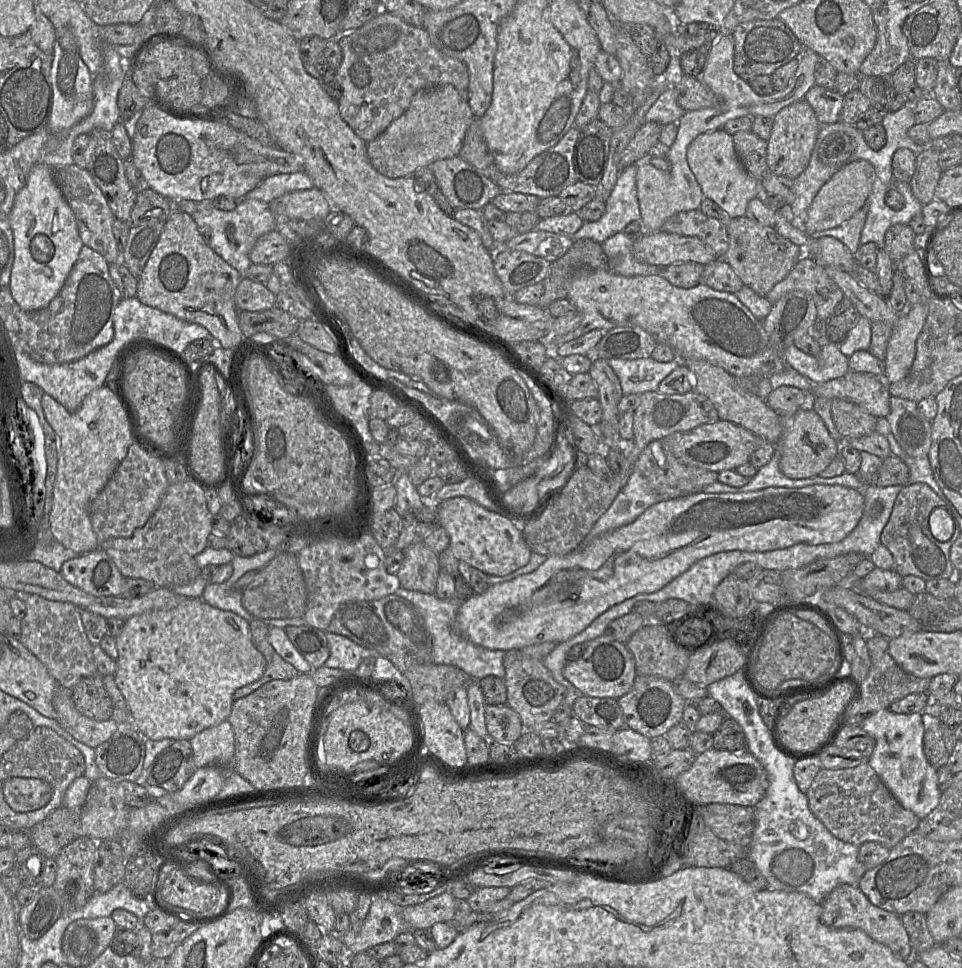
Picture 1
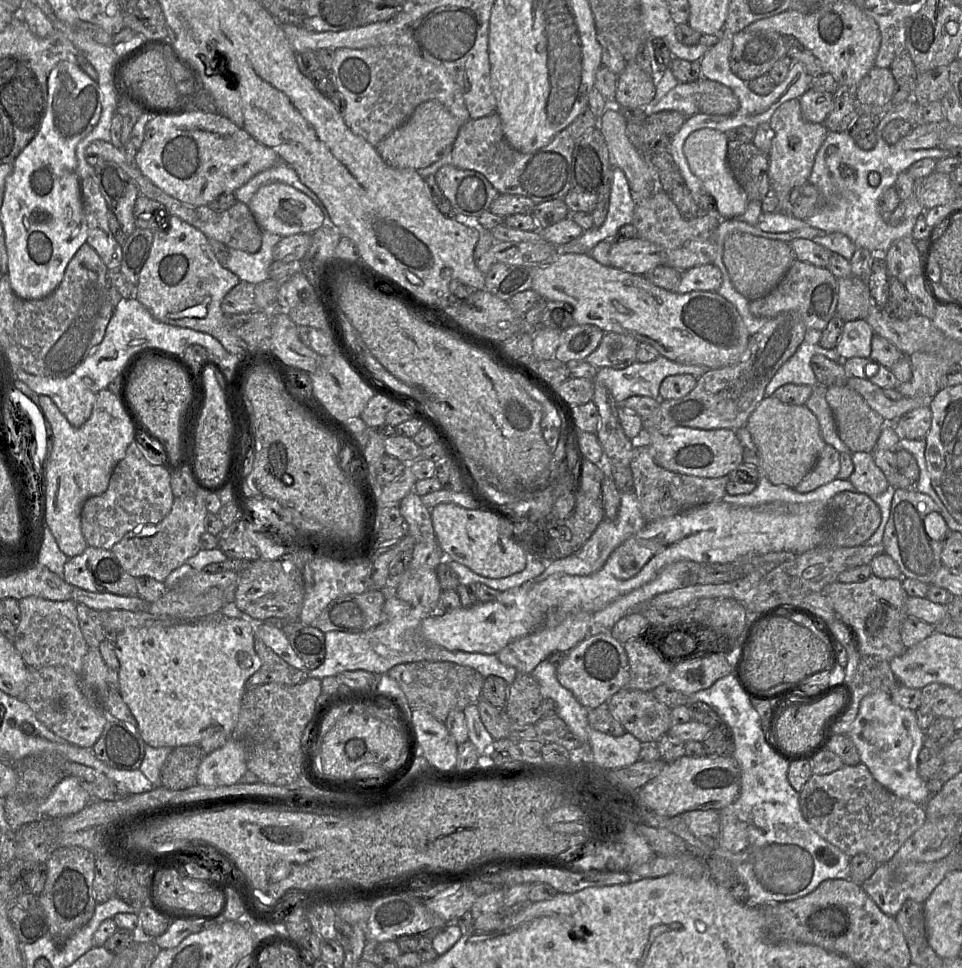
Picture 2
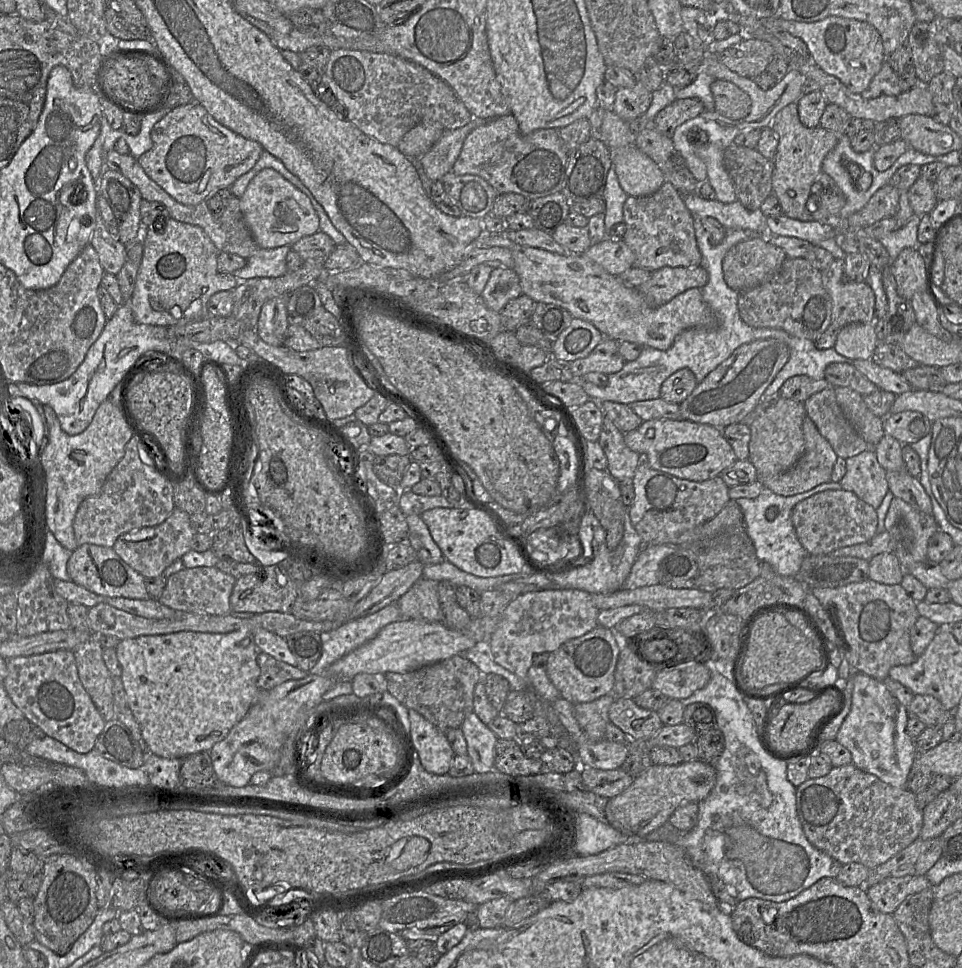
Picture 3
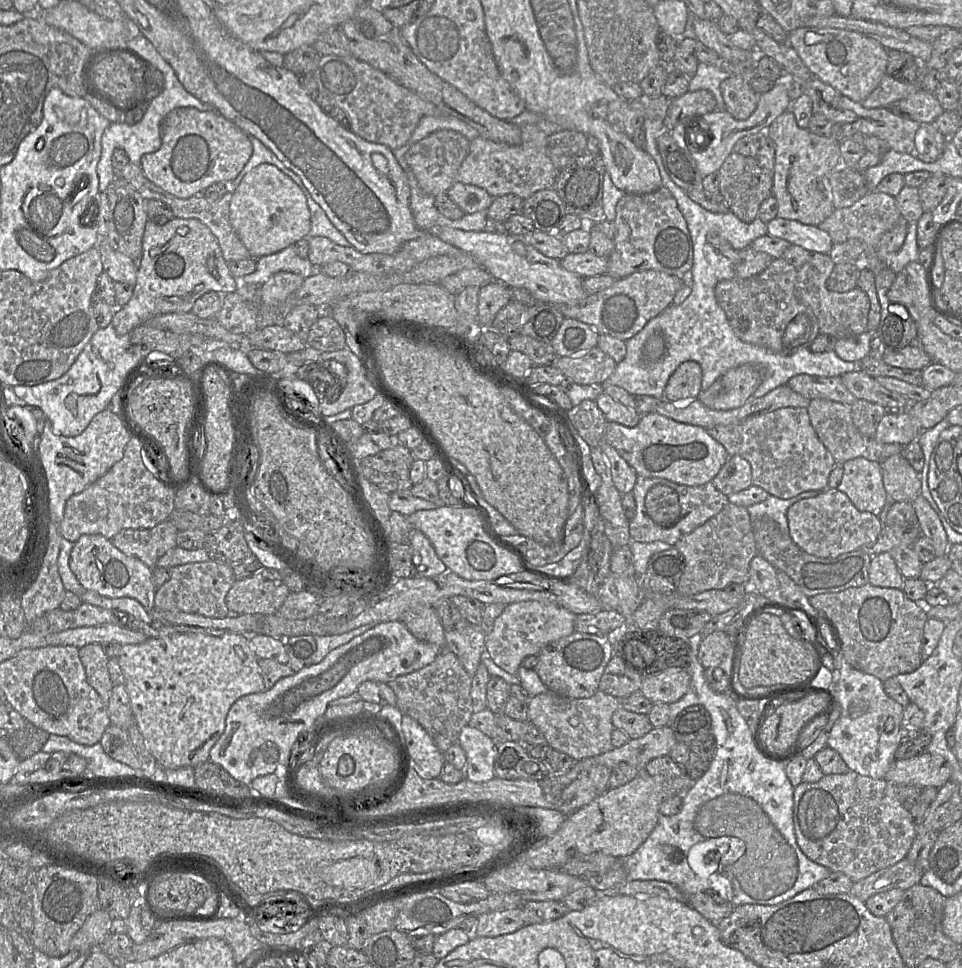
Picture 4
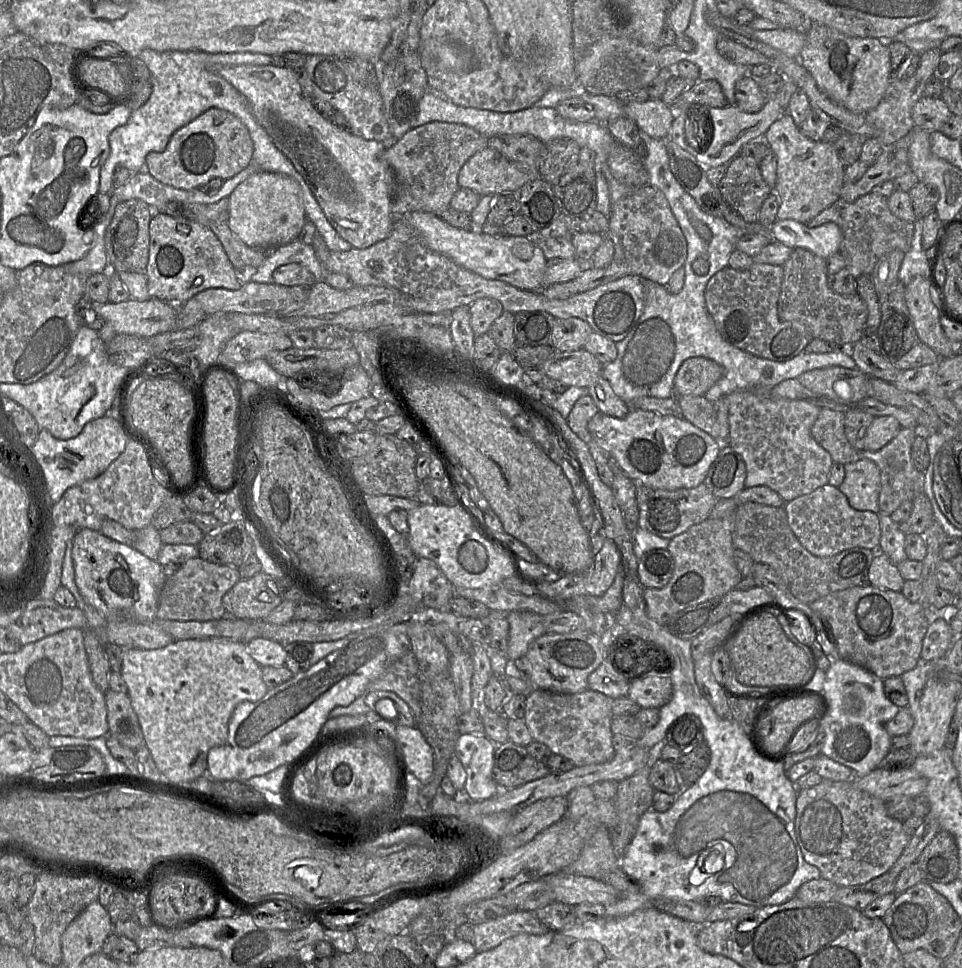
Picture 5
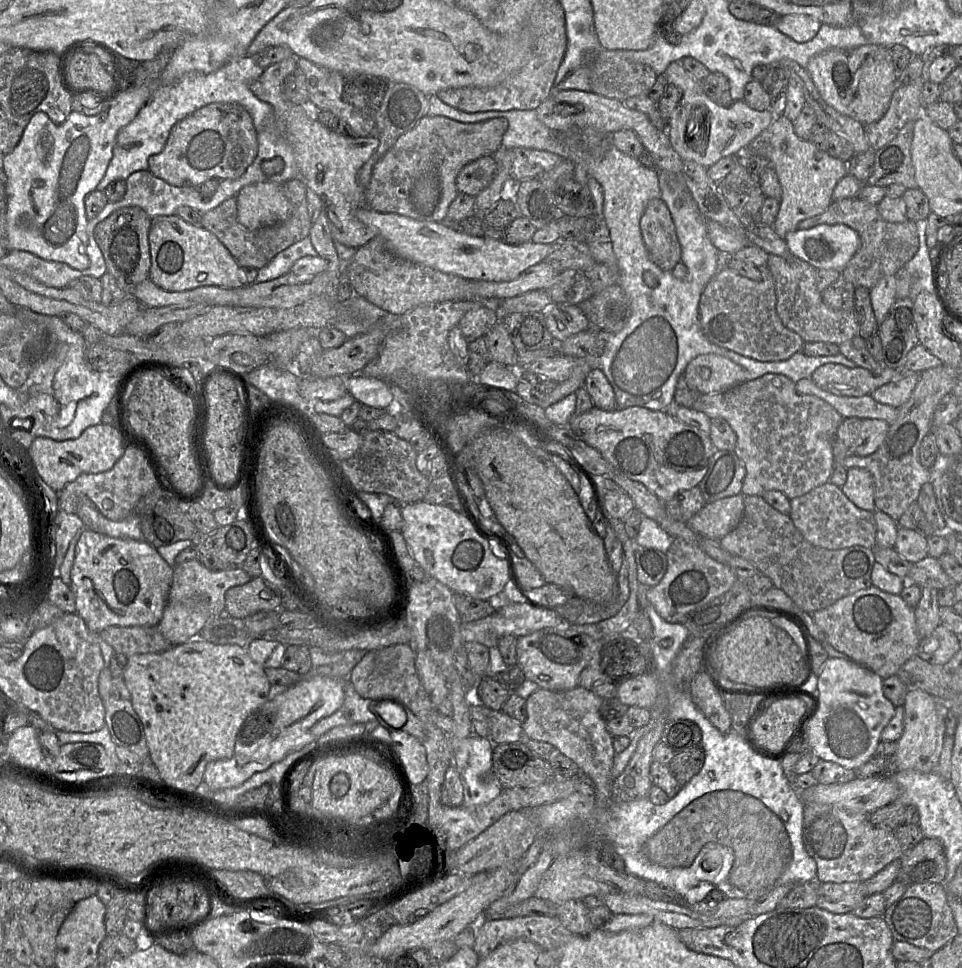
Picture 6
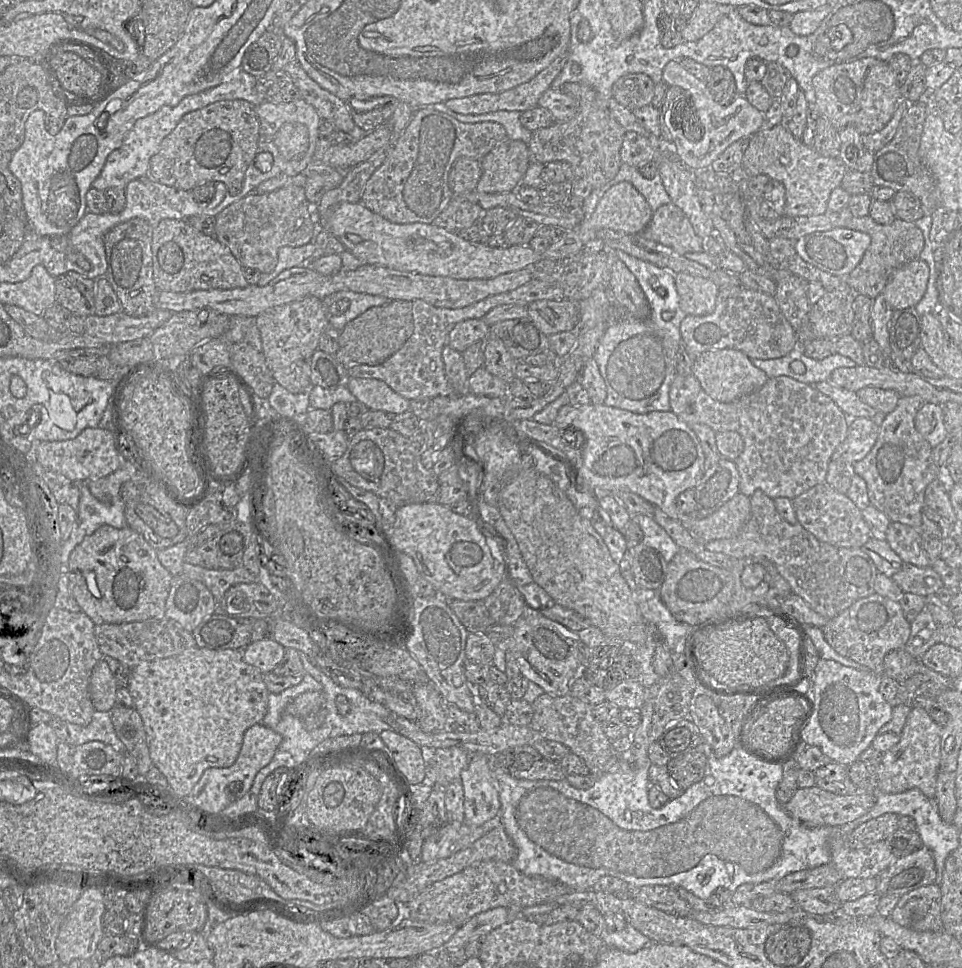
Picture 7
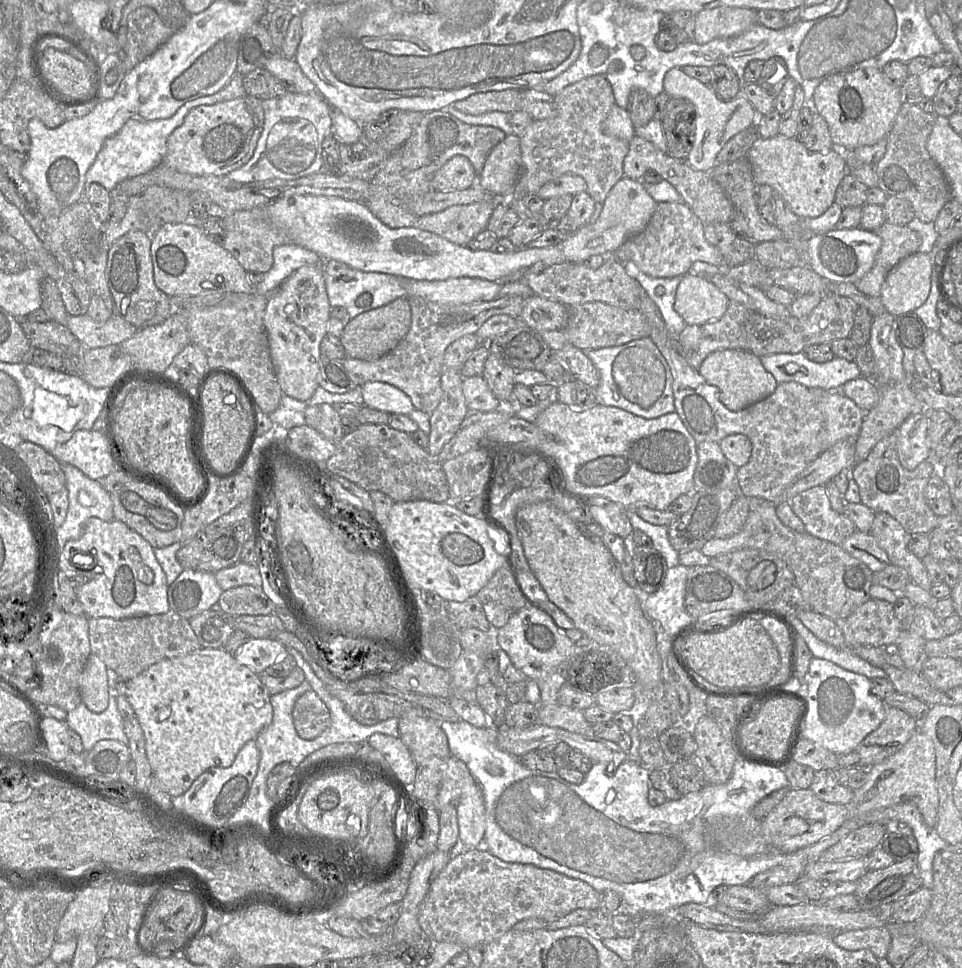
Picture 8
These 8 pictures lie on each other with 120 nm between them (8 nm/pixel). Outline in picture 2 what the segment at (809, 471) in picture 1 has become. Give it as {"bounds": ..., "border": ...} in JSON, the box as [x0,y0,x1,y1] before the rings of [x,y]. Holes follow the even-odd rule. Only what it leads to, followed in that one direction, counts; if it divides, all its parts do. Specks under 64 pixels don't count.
{"bounds":[746,396,826,487],"border":[[[765,396],[750,415],[746,427],[757,446],[761,474],[775,485],[795,487],[815,466],[826,443],[817,417],[804,405],[791,405]]]}

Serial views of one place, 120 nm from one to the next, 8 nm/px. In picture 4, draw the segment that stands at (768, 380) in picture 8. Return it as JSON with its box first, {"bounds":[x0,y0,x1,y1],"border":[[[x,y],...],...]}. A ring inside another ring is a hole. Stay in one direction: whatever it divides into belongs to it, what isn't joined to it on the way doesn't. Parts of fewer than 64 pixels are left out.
{"bounds":[664,361,702,403],"border":[[[695,361],[681,363],[670,376],[664,390],[664,398],[673,403],[686,403],[700,394],[702,369]]]}

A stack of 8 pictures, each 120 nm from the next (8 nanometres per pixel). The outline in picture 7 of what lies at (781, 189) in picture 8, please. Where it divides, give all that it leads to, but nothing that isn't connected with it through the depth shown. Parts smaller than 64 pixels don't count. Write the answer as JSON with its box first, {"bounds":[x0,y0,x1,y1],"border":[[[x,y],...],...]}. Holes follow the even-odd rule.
{"bounds":[742,123,849,216],"border":[[[785,123],[764,126],[750,137],[742,167],[747,176],[764,174],[785,186],[785,216],[816,216],[826,212],[832,191],[849,170],[840,157],[825,157],[794,137]]]}

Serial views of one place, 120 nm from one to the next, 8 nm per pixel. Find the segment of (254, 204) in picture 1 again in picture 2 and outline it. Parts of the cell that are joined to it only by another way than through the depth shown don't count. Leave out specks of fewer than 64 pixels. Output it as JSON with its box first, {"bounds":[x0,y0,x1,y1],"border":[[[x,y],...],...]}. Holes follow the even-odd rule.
{"bounds":[223,230,282,284],"border":[[[262,230],[262,243],[255,253],[229,248],[228,260],[223,265],[236,274],[240,281],[257,284],[269,277],[269,266],[274,261],[273,248],[282,236]]]}

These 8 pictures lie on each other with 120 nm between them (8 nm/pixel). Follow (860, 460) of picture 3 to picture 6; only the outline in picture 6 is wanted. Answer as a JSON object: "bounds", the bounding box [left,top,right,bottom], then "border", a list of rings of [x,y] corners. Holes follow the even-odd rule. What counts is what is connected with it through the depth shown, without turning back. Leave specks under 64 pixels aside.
{"bounds":[841,467,876,512],"border":[[[859,467],[848,468],[847,480],[841,490],[858,508],[871,512],[876,510],[874,478],[868,470]]]}

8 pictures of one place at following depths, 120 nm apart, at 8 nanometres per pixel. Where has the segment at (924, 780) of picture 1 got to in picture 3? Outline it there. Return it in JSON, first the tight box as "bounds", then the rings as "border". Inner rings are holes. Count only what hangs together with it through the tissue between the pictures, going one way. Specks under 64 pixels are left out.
{"bounds":[836,673,917,789],"border":[[[853,673],[851,709],[843,721],[836,741],[852,755],[852,764],[882,782],[906,789],[908,774],[917,758],[914,739],[906,733],[909,714],[888,691],[883,681],[863,673]]]}

